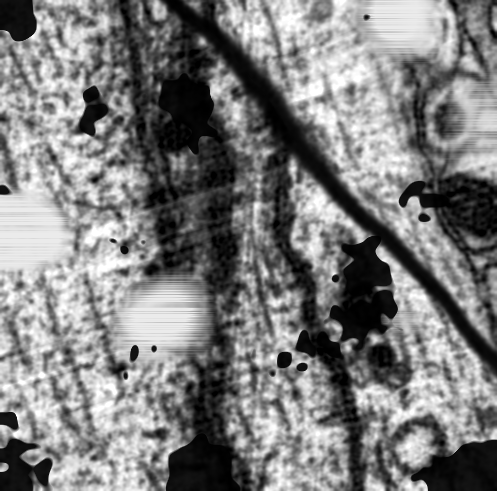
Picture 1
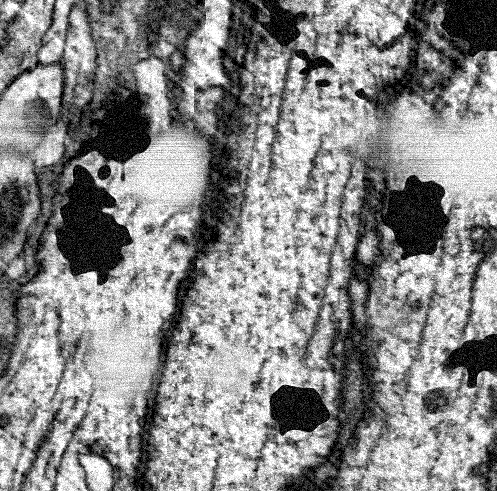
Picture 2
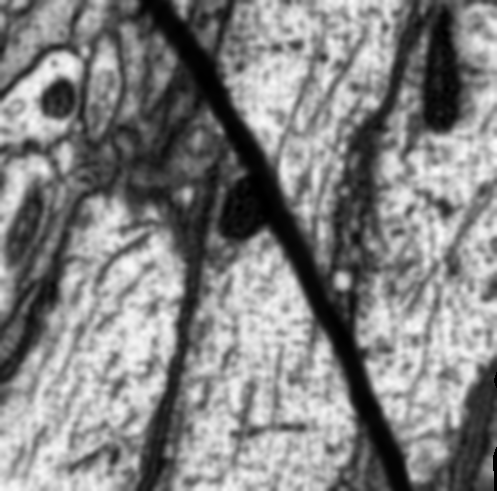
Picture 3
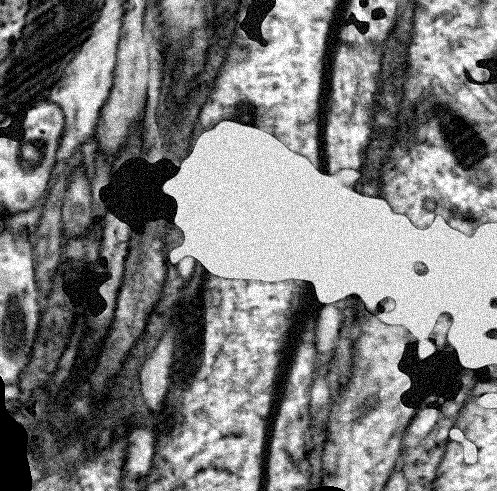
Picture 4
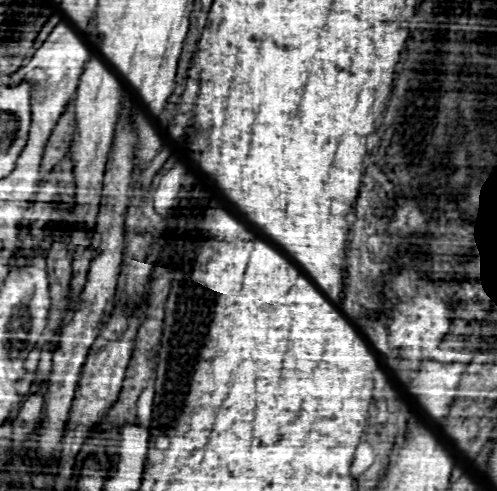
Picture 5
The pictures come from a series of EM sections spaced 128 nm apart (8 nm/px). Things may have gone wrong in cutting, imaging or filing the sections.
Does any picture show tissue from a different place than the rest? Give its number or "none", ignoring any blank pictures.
none

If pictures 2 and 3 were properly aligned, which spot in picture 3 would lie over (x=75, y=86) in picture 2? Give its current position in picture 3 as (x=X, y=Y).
(x=105, y=56)

